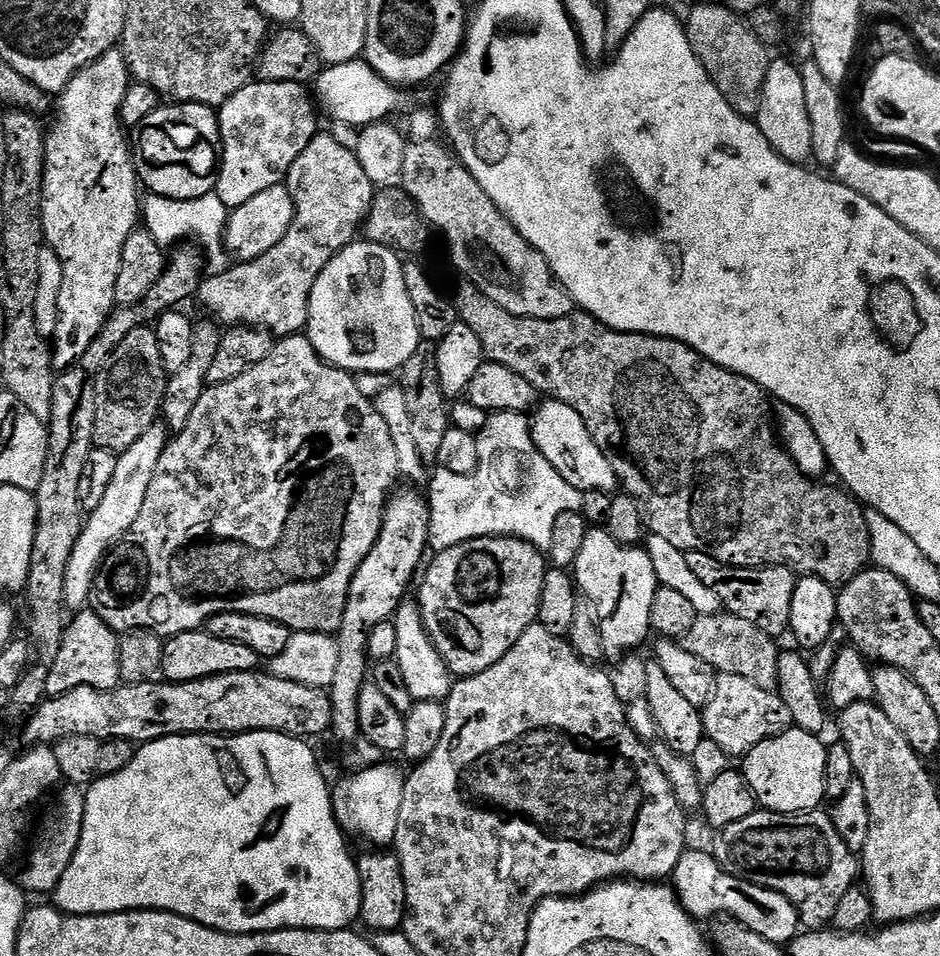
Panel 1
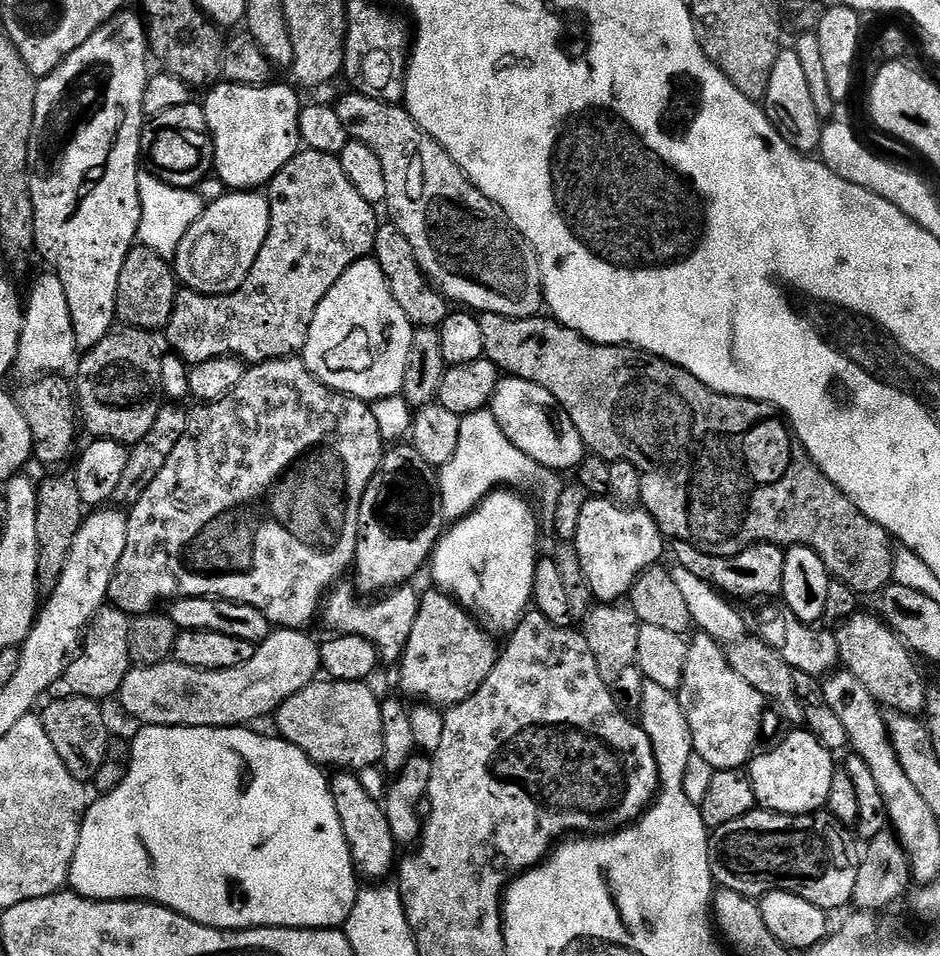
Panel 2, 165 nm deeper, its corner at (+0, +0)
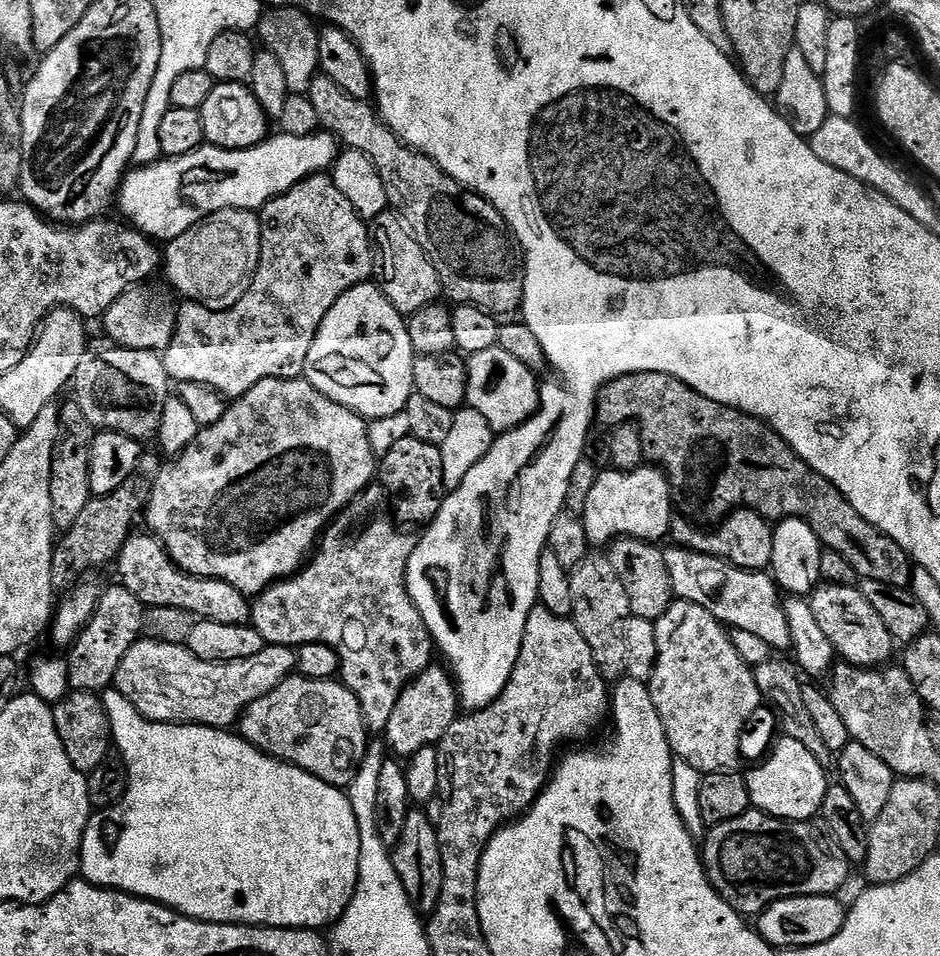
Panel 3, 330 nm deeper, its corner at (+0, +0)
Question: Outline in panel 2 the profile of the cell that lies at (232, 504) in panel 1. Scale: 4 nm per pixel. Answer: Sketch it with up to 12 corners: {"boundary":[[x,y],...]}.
{"boundary":[[303,359],[191,409],[107,603],[307,629],[386,455]]}

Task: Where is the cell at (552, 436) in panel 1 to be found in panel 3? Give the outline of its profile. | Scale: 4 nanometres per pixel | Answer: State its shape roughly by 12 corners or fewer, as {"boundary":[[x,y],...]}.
{"boundary":[[494,347],[467,357],[466,404],[493,433],[540,408],[541,385]]}

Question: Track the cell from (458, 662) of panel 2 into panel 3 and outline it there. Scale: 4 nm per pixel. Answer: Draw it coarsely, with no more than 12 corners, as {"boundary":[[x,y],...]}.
{"boundary":[[433,662],[402,690],[383,733],[411,758],[439,745],[461,711],[455,679]]}

